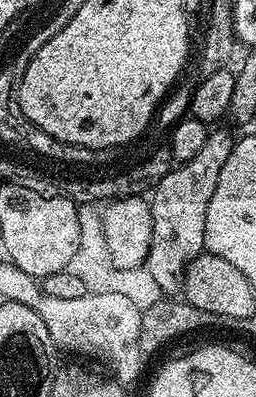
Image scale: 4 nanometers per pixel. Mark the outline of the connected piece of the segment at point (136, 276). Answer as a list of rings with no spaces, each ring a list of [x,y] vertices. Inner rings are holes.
[[[80,205],[79,221],[81,222],[81,238],[78,248],[73,254],[73,261],[68,271],[76,274],[81,282],[85,283],[88,292],[105,294],[119,293],[129,299],[139,311],[151,307],[155,302],[163,298],[160,287],[153,280],[153,276],[142,268],[120,268],[112,261],[108,244],[105,242],[103,232],[102,213],[96,205]]]

